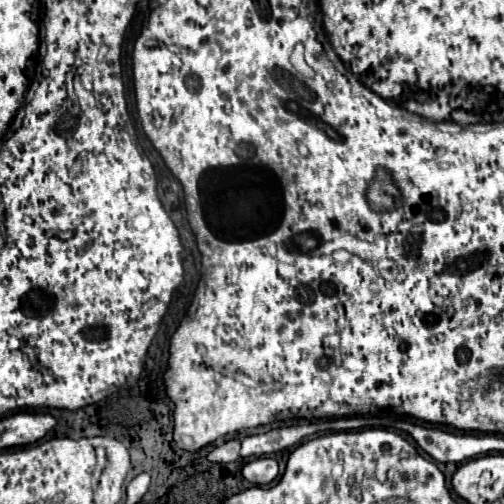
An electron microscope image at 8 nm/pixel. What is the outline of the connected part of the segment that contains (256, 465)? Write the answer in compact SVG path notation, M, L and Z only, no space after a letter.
M258 458L242 468L242 474L252 484L270 484L278 476L278 464L272 458Z

